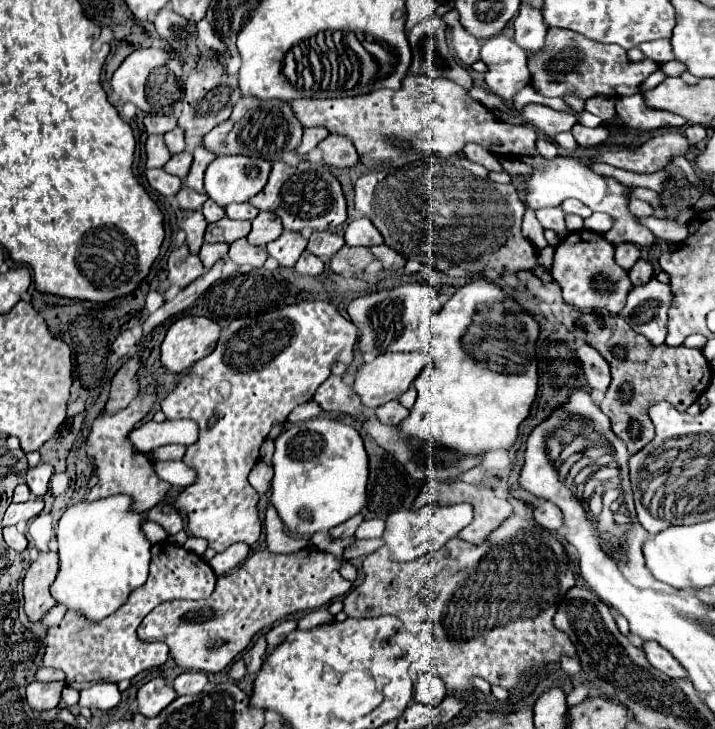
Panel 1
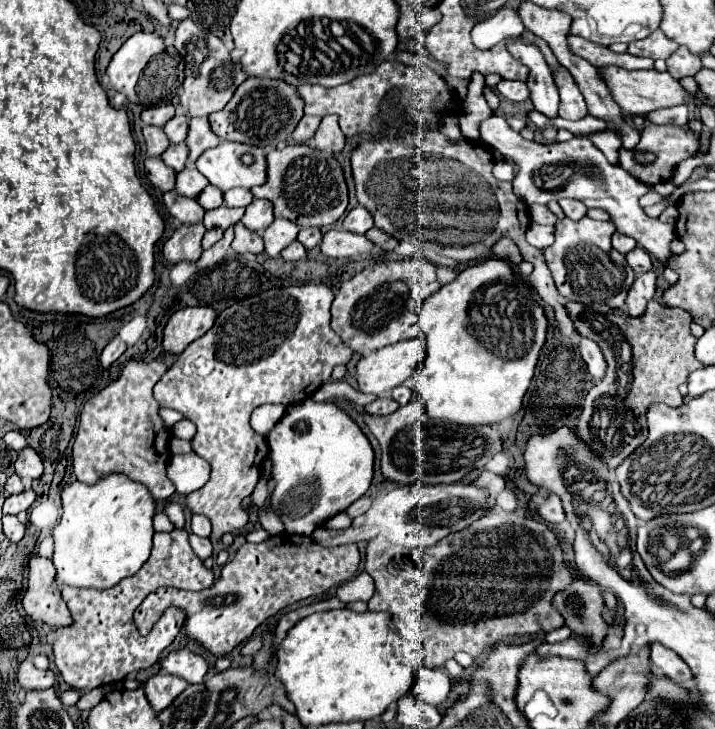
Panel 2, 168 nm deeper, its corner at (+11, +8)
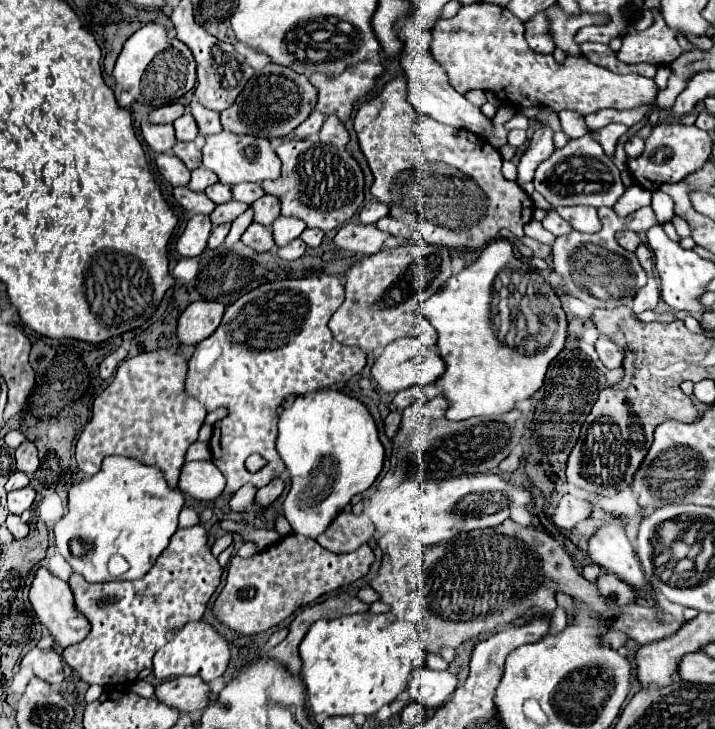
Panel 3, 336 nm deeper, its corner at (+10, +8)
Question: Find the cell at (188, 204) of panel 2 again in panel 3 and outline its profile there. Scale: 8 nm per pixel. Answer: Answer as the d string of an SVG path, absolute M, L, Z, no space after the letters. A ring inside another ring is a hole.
M175 187L173 189L175 201L189 213L203 213L209 215L215 209L215 203L207 199L205 193L193 193L187 187Z

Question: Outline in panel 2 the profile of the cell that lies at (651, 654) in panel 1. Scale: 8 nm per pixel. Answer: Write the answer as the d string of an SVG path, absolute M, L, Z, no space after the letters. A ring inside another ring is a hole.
M652 643L650 659L652 659L652 665L670 679L676 679L676 681L692 681L694 679L692 669L682 661L682 657L678 653L674 653L672 649L664 647L662 643Z

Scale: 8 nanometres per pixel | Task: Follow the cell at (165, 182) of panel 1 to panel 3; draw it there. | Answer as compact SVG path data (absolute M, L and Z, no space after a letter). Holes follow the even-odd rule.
M161 153L161 155L157 155L155 165L157 165L157 171L161 173L161 177L165 181L169 181L173 187L187 185L189 179L191 179L189 169L173 153Z

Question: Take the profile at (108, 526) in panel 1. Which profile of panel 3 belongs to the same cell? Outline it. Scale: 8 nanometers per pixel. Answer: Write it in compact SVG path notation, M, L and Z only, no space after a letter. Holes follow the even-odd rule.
M113 455L103 461L103 467L97 475L85 477L81 483L69 489L69 513L53 527L55 545L57 545L57 551L71 565L73 573L83 575L83 579L89 583L113 579L107 571L107 561L111 555L117 555L117 553L123 555L125 561L129 563L129 571L123 573L121 579L135 581L135 579L141 579L153 567L155 559L167 547L169 537L173 535L173 531L177 531L177 515L181 507L183 507L183 493L179 489L169 489L161 471L147 467L135 459Z

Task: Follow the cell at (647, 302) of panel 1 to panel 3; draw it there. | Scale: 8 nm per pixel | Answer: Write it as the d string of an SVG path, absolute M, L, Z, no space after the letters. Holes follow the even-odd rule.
M649 277L647 285L641 291L637 291L633 299L633 311L643 313L647 309L655 309L657 303L659 303L659 283L655 277Z

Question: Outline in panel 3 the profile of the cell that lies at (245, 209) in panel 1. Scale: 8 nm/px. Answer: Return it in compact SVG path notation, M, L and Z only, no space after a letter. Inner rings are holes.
M239 183L233 187L233 199L251 205L253 201L257 201L259 197L263 197L263 189L257 183Z

